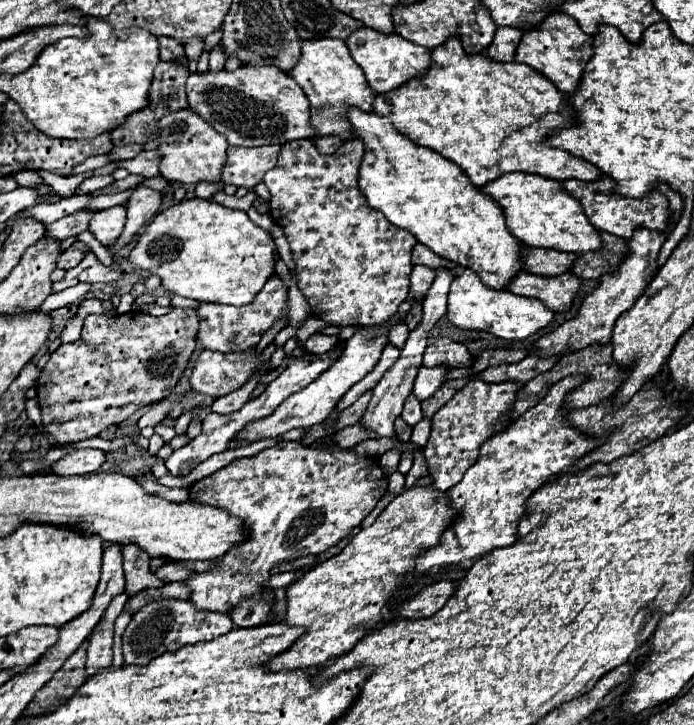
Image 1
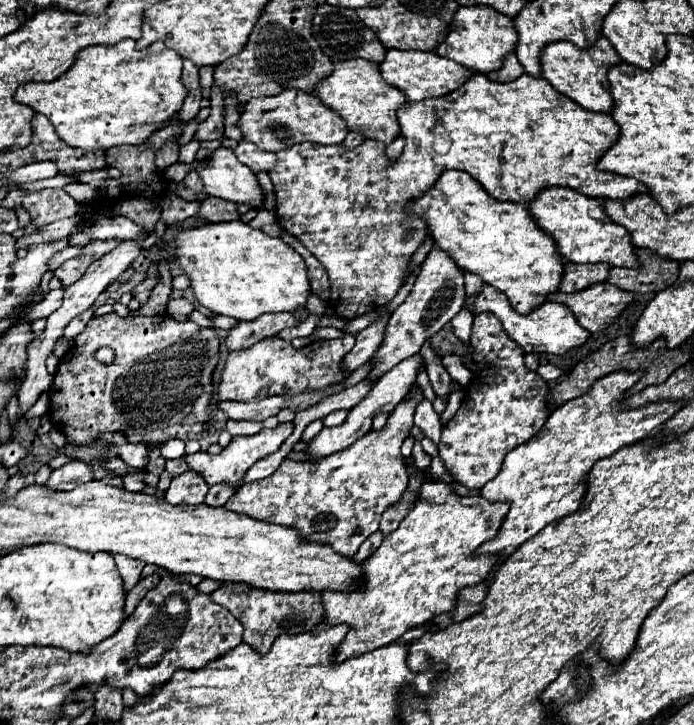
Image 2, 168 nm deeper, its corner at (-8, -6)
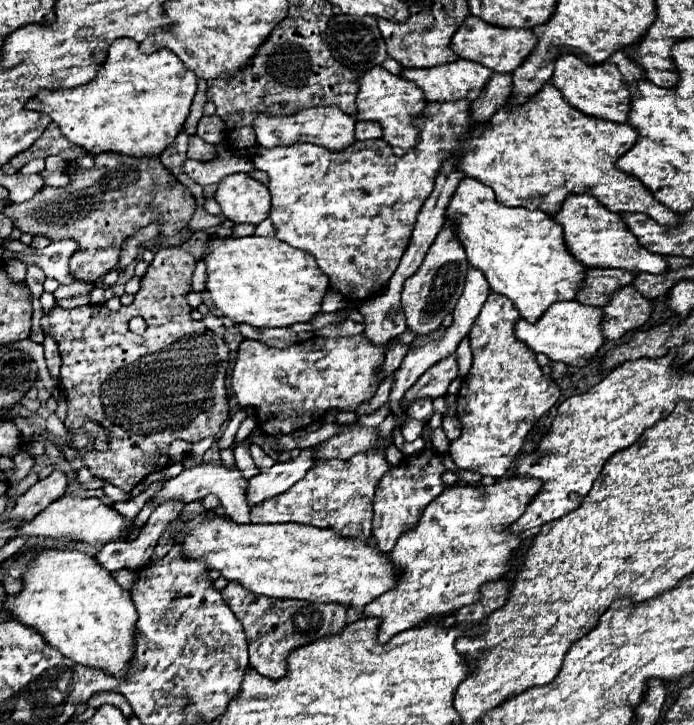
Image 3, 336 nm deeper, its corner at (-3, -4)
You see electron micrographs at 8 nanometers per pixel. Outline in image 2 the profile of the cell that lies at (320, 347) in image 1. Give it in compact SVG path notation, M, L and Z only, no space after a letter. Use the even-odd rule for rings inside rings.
M344 334L336 340L316 340L300 350L292 348L290 342L284 342L278 336L264 338L250 346L248 350L230 352L222 382L218 388L220 400L238 400L238 402L258 402L266 396L278 394L300 394L308 390L324 390L328 386L340 384L346 380L346 374L340 374L340 358L348 354L354 346L354 336Z

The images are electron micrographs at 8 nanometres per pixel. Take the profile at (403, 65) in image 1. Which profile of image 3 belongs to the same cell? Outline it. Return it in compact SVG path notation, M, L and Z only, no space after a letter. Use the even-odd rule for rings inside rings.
M459 58L455 62L447 62L447 64L433 66L433 68L403 68L399 76L419 84L425 100L429 102L449 102L449 100L461 100L461 98L473 102L475 96L479 96L479 88L483 88L487 76L491 76L491 70L477 62Z

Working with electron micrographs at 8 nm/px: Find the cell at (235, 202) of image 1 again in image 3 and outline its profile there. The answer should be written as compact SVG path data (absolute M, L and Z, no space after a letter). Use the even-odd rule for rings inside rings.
M101 152L95 156L95 168L79 170L71 176L69 188L49 188L43 186L29 202L9 204L3 212L13 220L21 232L45 234L51 240L73 238L79 250L75 258L75 278L95 282L119 266L119 254L129 236L135 236L139 228L147 226L151 220L161 222L161 232L171 236L187 228L191 216L195 214L195 198L191 192L177 182L177 178L163 168L159 156L123 156L115 152ZM105 192L119 192L119 200L99 200Z

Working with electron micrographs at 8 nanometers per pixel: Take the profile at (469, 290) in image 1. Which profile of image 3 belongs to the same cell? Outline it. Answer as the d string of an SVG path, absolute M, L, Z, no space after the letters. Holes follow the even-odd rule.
M563 300L551 304L535 324L529 324L523 318L517 320L515 336L525 342L533 352L541 352L549 360L573 366L585 366L605 342L603 334L599 332L599 308L579 304L577 300Z

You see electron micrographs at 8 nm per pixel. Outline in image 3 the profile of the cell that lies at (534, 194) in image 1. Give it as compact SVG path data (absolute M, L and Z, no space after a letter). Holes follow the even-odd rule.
M569 194L559 212L553 216L557 224L563 228L567 250L587 268L621 268L631 272L663 272L667 264L663 264L663 256L647 252L629 230L629 226L621 220L619 214L603 208L599 200L587 194Z

